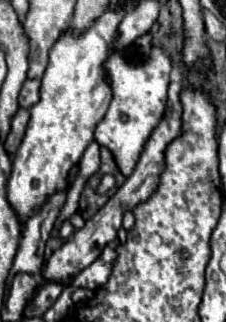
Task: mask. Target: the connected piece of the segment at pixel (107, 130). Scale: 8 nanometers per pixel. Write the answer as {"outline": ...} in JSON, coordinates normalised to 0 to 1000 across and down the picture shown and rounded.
{"outline":[[[673,152],[673,165],[611,196],[575,196],[540,165],[496,165],[460,208],[478,214],[478,245],[496,252],[496,314],[460,370],[425,394],[416,432],[434,450],[487,463],[531,537],[566,550],[593,531],[664,413],[708,382],[726,351],[761,196],[717,152]]]}

